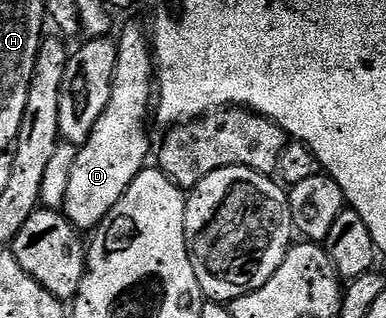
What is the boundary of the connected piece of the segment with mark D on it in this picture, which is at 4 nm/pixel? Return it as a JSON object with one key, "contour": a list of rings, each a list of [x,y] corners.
{"contour":[[[128,25],[121,31],[116,41],[116,66],[110,91],[110,103],[106,103],[106,111],[98,115],[98,123],[86,139],[84,145],[76,149],[76,158],[70,167],[70,181],[66,183],[66,195],[62,212],[71,225],[77,230],[95,230],[100,220],[118,203],[118,199],[134,183],[134,179],[149,164],[148,133],[144,130],[144,120],[150,117],[150,102],[154,97],[154,58],[149,34],[140,25]]]}

